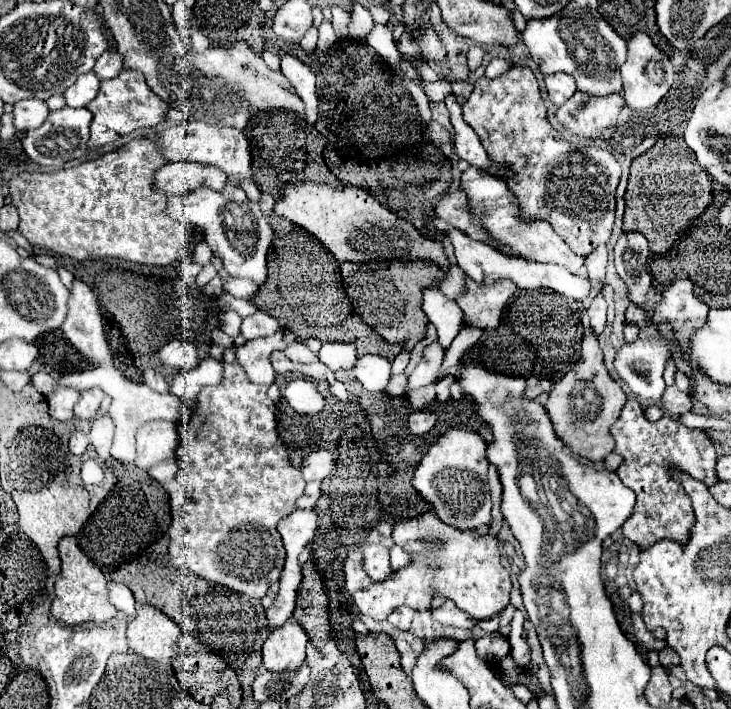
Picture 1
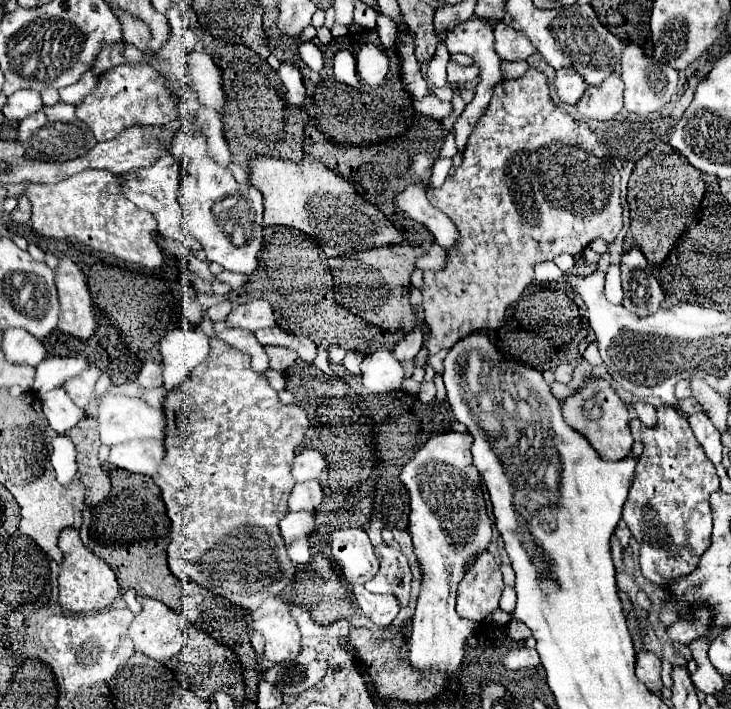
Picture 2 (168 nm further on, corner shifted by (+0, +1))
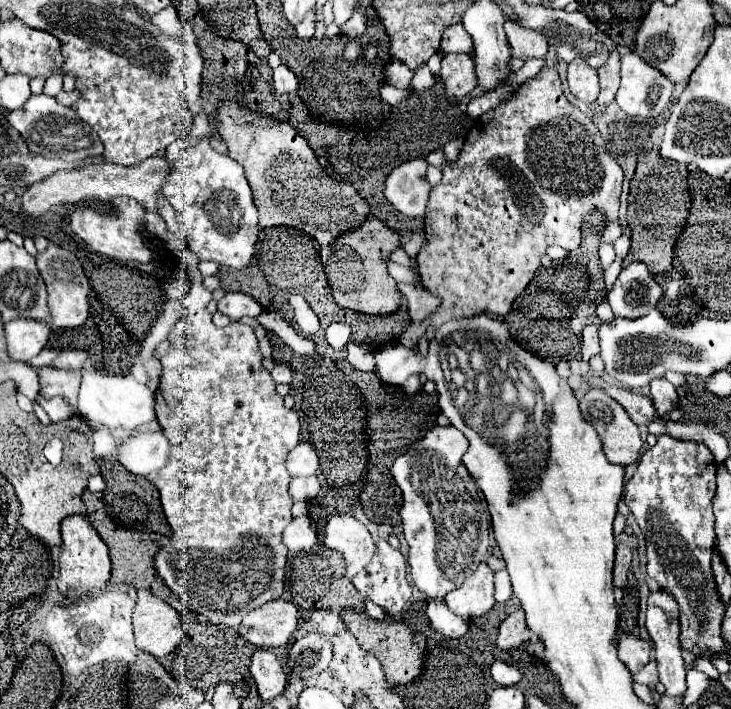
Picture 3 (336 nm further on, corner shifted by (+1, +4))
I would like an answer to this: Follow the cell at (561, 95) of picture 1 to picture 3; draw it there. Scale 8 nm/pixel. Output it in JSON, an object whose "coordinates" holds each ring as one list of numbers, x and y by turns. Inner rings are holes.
{"coordinates":[[573,60,567,68,567,84,575,98,591,104,599,94,597,70,583,60]]}

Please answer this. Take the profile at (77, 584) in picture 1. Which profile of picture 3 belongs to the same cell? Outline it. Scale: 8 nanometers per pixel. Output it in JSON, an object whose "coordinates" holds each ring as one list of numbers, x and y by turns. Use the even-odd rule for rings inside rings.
{"coordinates":[[69,516,61,524,63,548,59,556,61,574,57,580,59,592,65,598,81,598,85,594,93,594,93,590,103,590,111,578,111,562,109,552,103,540,97,536,95,528,85,520,85,516]]}

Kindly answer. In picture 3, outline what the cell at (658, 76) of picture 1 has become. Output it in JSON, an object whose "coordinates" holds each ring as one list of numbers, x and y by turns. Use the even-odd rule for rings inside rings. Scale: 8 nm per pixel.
{"coordinates":[[635,52,621,56,621,86,615,96,619,108,629,116,657,116,665,110,673,82]]}

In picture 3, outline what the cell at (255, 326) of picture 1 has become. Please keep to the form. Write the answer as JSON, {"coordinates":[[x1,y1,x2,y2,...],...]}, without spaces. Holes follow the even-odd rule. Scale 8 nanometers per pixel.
{"coordinates":[[227,292,225,298,219,302,219,312,227,314,231,320,239,320,243,316,255,318,257,314,261,314,261,310,263,306,243,292]]}

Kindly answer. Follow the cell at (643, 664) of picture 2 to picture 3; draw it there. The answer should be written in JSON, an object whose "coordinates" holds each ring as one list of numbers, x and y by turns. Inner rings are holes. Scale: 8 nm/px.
{"coordinates":[[619,634,619,658,635,674,651,660,651,644,633,634]]}

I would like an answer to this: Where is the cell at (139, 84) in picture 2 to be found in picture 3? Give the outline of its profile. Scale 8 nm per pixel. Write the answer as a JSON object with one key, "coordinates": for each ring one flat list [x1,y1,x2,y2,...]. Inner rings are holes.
{"coordinates":[[61,90,55,98,57,98,57,102,59,102,59,104,63,104,63,106,69,106,69,108,71,108,71,106,75,106,75,104,77,104,77,98,81,98,81,96,79,96,79,90,73,90,73,92,65,92,65,90]]}

